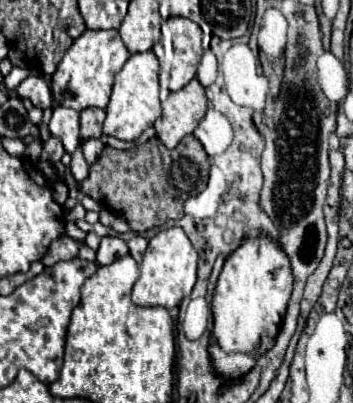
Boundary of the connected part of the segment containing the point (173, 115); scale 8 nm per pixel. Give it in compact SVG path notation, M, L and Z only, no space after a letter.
M192 79L186 87L170 93L164 101L162 115L154 123L158 139L168 149L174 149L184 135L196 129L206 109L208 99L204 95L204 87L198 83L198 79Z

